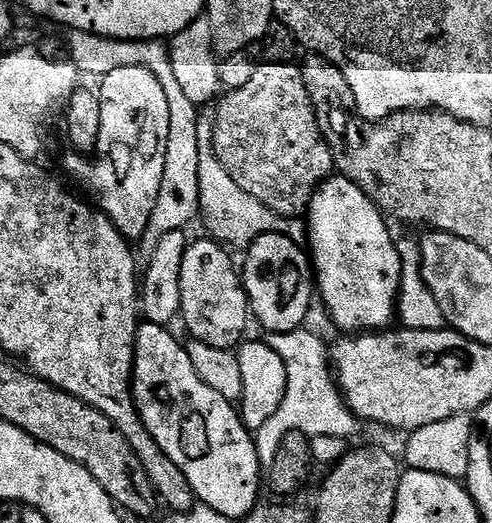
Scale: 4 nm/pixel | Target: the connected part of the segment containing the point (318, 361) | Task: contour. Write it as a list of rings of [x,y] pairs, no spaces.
[[[302,327],[290,333],[269,333],[267,342],[286,364],[287,391],[275,415],[271,415],[271,419],[255,433],[257,454],[262,466],[271,465],[276,449],[289,432],[303,432],[310,439],[317,439],[353,437],[363,428],[362,422],[349,410],[349,405],[341,396],[328,344],[324,345],[309,327]]]

